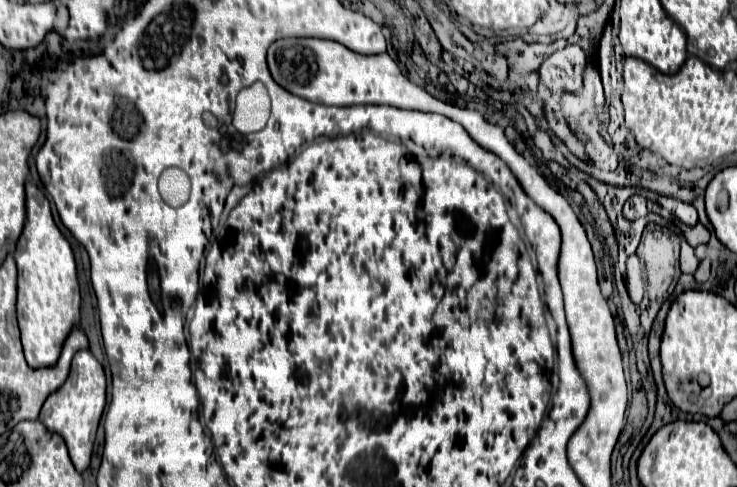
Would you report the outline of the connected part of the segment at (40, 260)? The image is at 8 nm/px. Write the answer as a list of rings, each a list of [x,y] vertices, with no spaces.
[[[27,181],[27,221],[19,237],[15,261],[19,271],[19,295],[17,295],[17,319],[21,329],[21,341],[29,367],[53,367],[61,357],[61,349],[69,333],[79,327],[79,281],[73,249],[65,235],[53,221],[51,205],[43,191]]]

